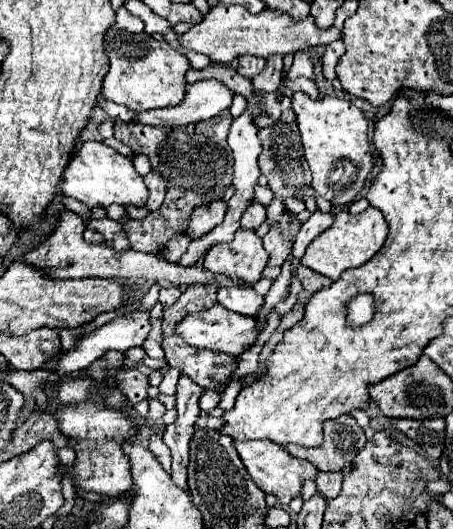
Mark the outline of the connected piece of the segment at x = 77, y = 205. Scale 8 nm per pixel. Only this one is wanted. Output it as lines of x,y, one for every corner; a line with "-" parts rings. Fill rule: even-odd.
62,196
62,199
67,209
73,212
76,212
76,210
86,210
86,216
82,216
82,214
78,214
78,215
81,216
82,219
85,221
91,219
90,218
91,210
88,206
82,204
78,200
71,197

